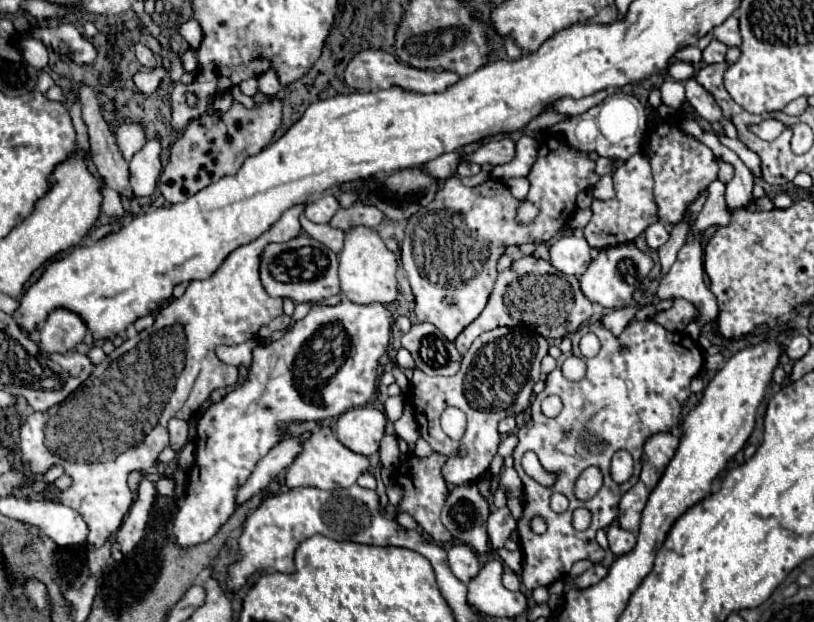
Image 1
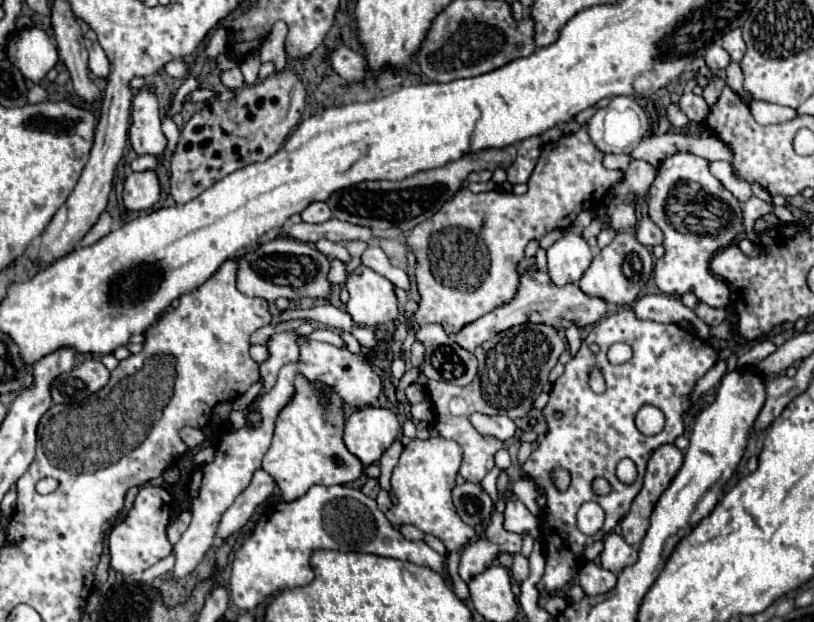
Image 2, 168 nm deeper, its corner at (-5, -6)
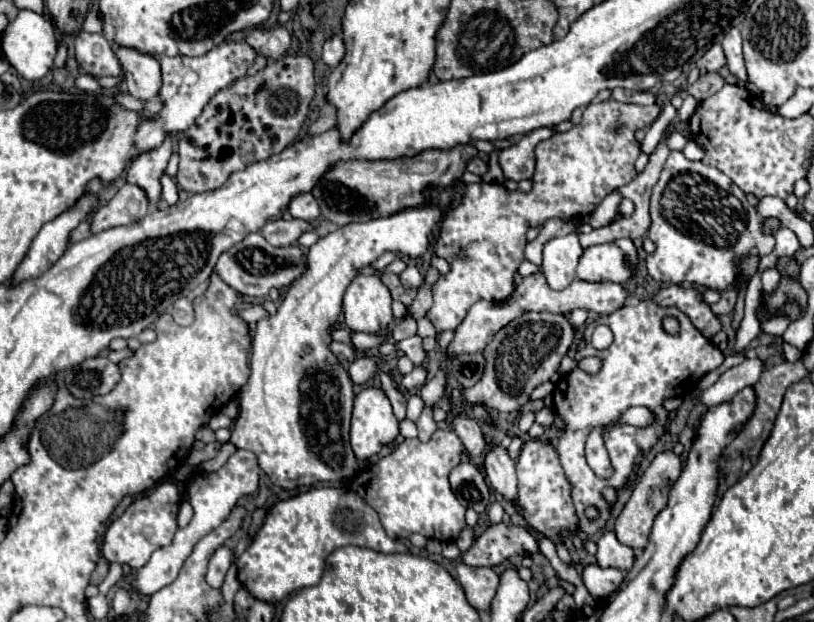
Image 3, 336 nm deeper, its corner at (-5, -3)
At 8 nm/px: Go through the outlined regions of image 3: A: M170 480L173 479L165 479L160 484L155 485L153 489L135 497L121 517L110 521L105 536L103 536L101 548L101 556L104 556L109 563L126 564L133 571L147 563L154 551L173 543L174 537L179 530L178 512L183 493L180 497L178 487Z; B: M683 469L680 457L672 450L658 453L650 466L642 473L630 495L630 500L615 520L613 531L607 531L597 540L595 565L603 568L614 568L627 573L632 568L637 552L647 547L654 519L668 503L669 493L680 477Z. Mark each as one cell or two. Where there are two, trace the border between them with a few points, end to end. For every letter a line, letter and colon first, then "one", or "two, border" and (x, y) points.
A: one
B: two, border (613, 531), (623, 544), (630, 546), (636, 552)

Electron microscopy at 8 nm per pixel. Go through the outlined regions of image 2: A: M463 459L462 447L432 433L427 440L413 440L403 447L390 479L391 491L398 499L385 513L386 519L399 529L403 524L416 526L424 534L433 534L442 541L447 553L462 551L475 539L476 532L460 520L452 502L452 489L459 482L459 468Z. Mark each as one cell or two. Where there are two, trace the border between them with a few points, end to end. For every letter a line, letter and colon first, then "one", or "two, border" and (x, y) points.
A: one

